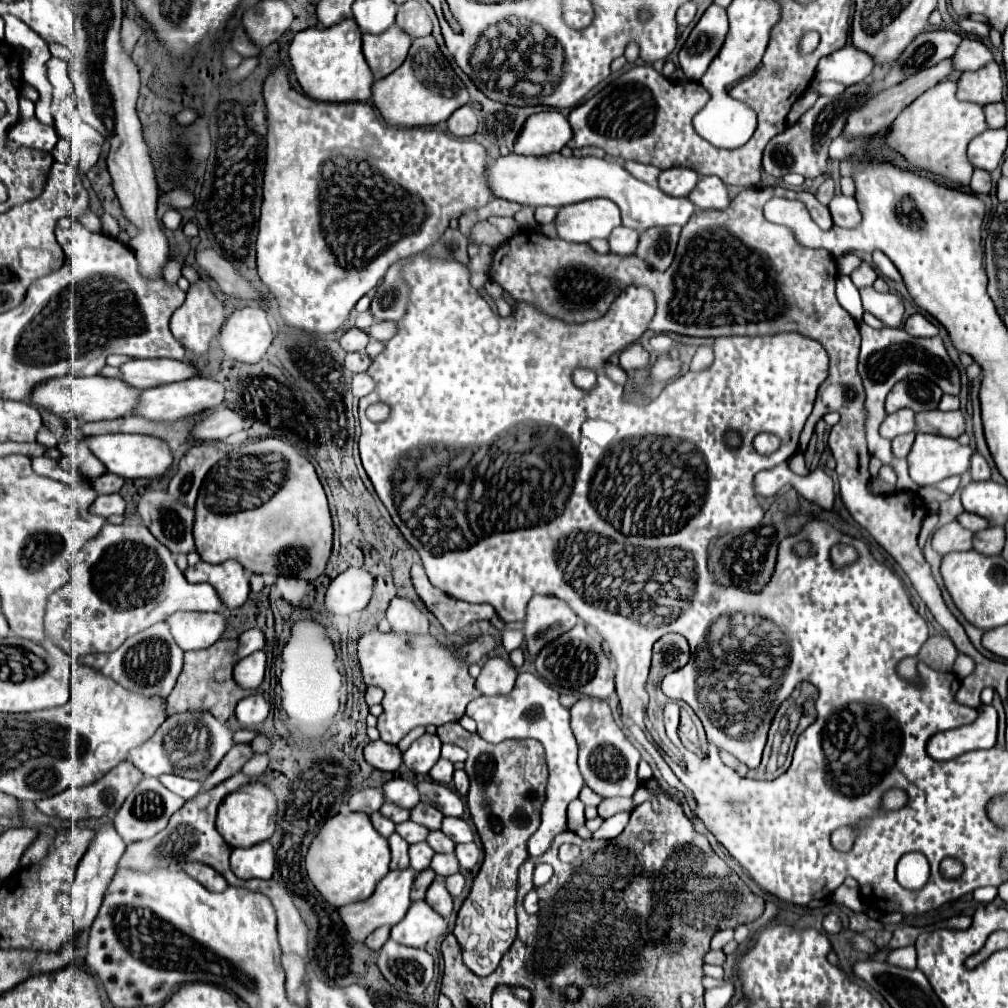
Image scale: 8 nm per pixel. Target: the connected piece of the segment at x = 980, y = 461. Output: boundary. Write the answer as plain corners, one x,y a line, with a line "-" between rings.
975,453
971,457
971,477
973,477
973,481
987,481
989,475
991,475
991,469
989,469
987,461
979,453

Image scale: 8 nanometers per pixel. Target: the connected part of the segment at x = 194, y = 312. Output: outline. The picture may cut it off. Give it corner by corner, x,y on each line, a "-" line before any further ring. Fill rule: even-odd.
199,279
197,283
191,283
189,291
187,291
187,299
185,303
173,313
171,317
171,333
175,335
175,339
181,341
181,345
189,351
193,351
195,355
203,355
209,351
211,343
217,339
221,325
225,323
225,311
223,311
223,301
219,301
209,283

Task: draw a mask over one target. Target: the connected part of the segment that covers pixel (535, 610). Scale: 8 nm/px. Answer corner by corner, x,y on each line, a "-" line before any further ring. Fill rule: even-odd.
535,595
529,601
527,617
523,625
527,651
535,657
547,641
573,629
577,623
575,611
561,599
551,595

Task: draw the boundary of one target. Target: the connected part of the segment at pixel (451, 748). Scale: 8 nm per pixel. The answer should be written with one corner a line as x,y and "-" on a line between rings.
443,745
441,757
457,763
457,761
465,761
467,759
467,751
461,749
461,747
457,747
457,745

